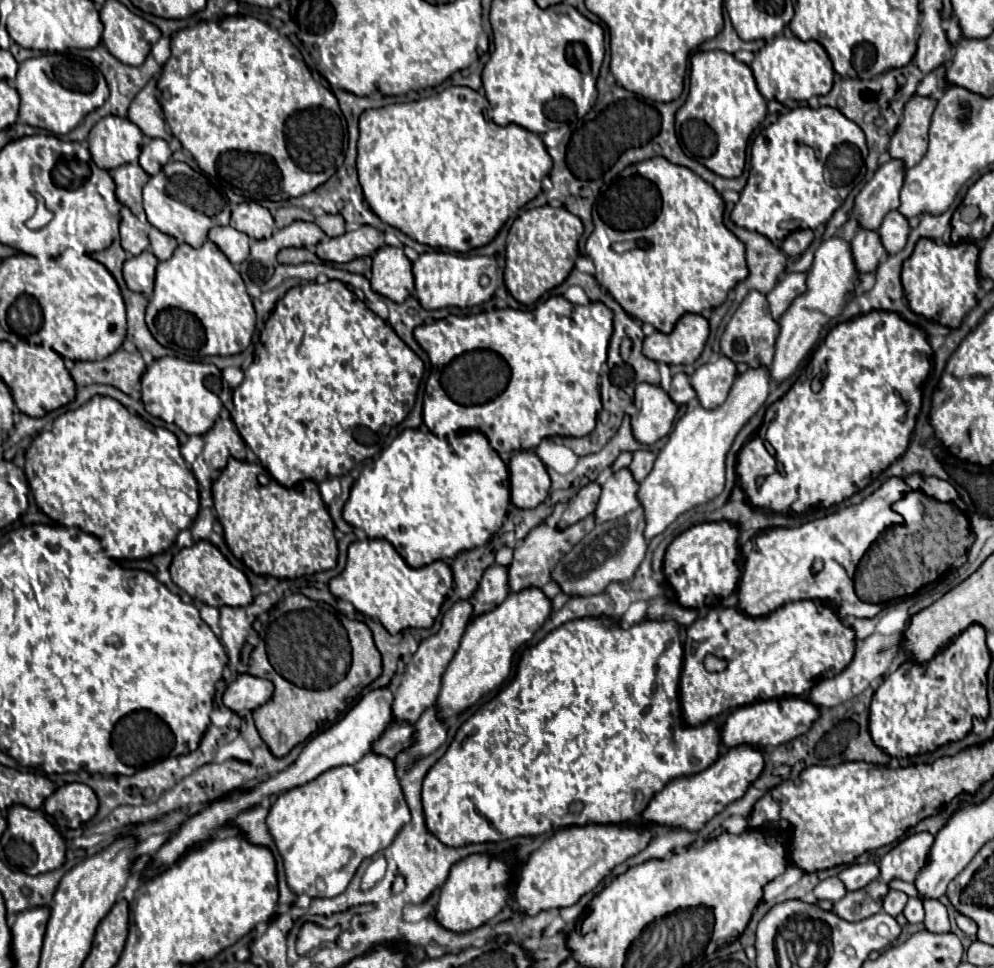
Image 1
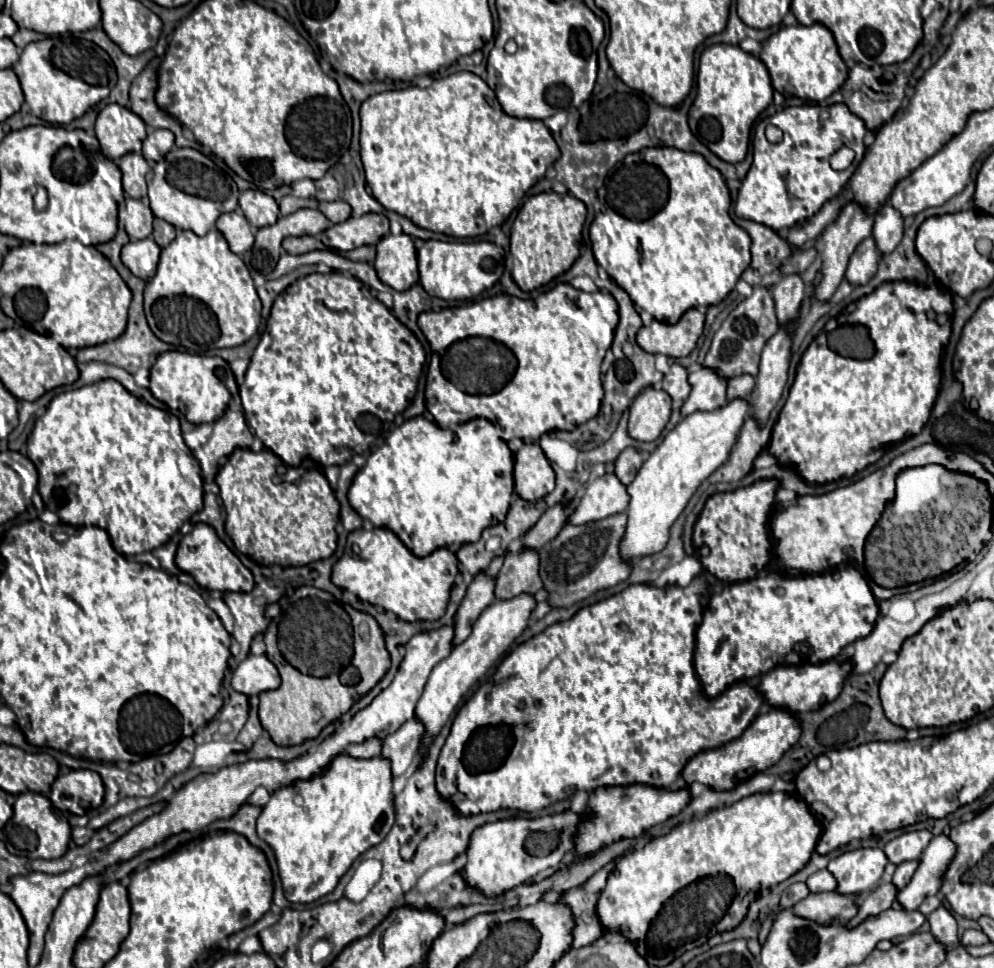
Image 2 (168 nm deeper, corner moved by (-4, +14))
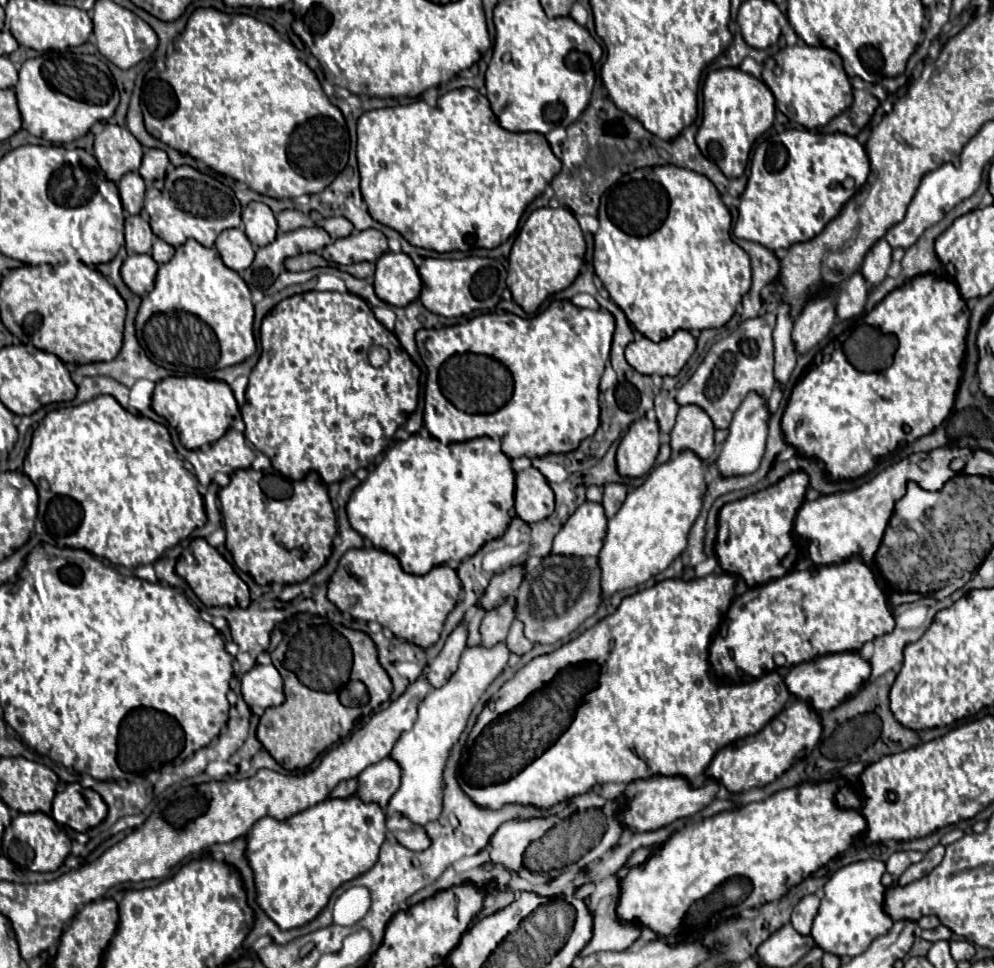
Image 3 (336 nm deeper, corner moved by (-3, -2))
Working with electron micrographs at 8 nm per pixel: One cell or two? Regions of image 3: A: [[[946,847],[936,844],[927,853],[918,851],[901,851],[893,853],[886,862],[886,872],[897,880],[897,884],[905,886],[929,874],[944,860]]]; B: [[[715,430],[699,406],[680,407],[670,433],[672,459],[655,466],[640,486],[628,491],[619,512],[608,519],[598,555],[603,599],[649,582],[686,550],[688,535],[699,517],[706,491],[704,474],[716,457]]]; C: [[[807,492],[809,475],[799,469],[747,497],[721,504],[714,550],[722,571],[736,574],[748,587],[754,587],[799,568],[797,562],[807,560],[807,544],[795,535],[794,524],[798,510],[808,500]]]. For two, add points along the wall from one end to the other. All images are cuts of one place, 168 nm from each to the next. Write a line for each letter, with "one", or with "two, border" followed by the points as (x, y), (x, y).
A: two, border (924, 853), (918, 861), (913, 863), (896, 879)
B: two, border (672, 457), (681, 451), (689, 450), (706, 466)
C: one

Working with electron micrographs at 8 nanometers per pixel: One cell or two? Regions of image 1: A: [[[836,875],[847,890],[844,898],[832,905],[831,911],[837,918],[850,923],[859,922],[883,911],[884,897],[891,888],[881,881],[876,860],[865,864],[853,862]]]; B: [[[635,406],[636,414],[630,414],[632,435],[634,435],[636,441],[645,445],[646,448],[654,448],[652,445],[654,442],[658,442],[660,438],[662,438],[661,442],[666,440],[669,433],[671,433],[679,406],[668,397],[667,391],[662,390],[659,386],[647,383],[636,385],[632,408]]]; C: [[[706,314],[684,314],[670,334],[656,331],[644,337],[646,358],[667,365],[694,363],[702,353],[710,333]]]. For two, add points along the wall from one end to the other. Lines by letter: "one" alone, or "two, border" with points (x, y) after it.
A: two, border (879, 879), (872, 881), (862, 888), (847, 891)
B: one
C: one

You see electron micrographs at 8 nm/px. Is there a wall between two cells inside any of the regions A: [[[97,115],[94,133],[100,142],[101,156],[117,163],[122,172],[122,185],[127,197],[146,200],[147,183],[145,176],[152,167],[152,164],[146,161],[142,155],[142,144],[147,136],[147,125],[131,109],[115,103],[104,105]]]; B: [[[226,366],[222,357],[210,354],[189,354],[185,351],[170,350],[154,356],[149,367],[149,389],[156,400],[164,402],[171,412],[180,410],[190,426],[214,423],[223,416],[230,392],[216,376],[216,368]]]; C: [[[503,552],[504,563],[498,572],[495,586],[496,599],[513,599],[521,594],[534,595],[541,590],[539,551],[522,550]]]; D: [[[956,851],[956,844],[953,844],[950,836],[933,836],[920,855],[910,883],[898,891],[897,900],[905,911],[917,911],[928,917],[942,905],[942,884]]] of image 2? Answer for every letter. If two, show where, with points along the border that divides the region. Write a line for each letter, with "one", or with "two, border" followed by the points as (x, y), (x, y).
A: two, border (141, 153), (129, 151), (115, 161)
B: one
C: one
D: two, border (939, 897), (928, 895), (919, 904), (917, 910)

